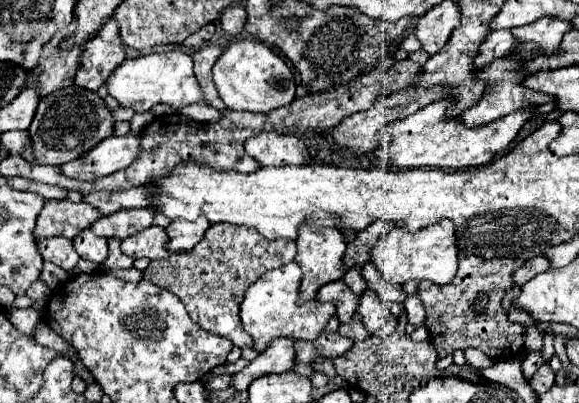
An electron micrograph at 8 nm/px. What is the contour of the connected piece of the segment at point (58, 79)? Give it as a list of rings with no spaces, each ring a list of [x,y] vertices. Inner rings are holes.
[[[53,41],[43,47],[43,53],[37,61],[37,67],[29,71],[27,83],[21,89],[31,85],[39,87],[39,97],[47,97],[61,87],[69,87],[73,83],[73,71],[77,71],[77,55],[81,55],[81,47],[69,47],[63,53],[55,53]]]

